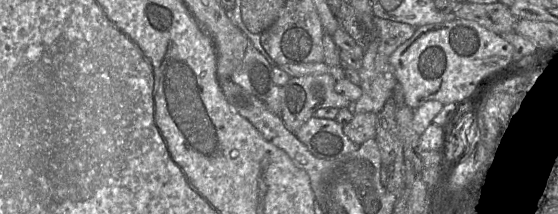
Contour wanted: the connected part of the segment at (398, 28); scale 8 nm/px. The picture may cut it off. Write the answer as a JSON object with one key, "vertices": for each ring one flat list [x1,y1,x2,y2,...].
{"vertices":[[375,16,374,22,378,28,378,37,365,51,362,67,358,71,361,78,362,96,353,103,352,110,354,113,371,112,378,114,382,111,398,83,394,75,394,69,390,64,390,57,398,47,413,36,416,30,416,27,410,24,391,21,377,16]]}

